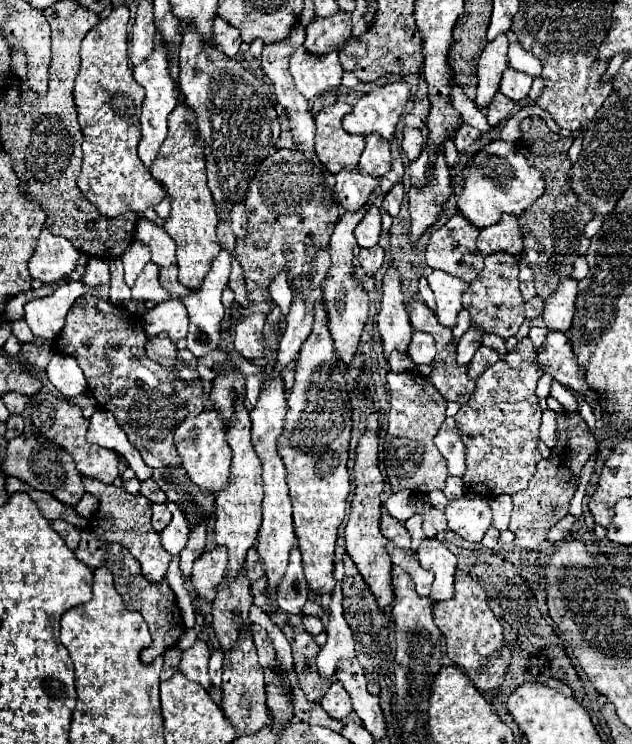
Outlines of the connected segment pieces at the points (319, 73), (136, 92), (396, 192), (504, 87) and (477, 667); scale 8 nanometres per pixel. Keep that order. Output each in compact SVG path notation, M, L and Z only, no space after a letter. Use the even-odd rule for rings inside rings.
M300 48L290 58L290 74L294 78L298 92L308 100L312 100L322 92L340 84L342 64L338 60L338 52L314 58L308 56L304 48Z
M118 6L112 14L100 20L82 40L80 48L80 70L74 82L74 104L78 112L78 122L82 128L82 152L84 162L78 174L78 188L82 194L98 208L100 214L108 218L122 216L126 212L142 214L146 208L156 208L164 198L164 188L150 176L150 170L142 164L138 156L138 142L140 142L140 110L144 100L144 88L132 78L132 70L128 66L128 8Z
M398 182L398 184L384 196L384 204L382 204L382 208L384 208L390 216L396 216L398 210L400 210L400 202L402 202L402 198L404 198L404 188L402 188L402 184Z
M506 68L504 74L502 74L500 92L502 92L504 96L508 96L510 100L518 102L518 100L522 100L522 98L528 96L530 86L532 86L532 76L522 74L522 72L516 72L516 70L512 70L512 68Z
M456 572L454 590L454 598L434 604L434 622L446 636L448 656L454 660L454 664L458 664L470 676L478 690L494 692L500 686L510 662L504 626L500 626L496 614L492 614L486 590L480 588L466 572Z

